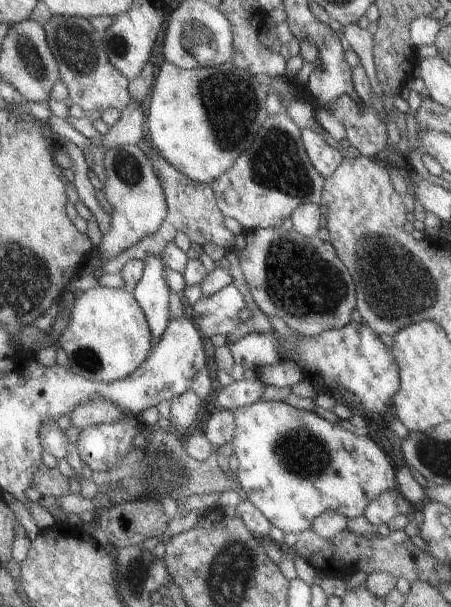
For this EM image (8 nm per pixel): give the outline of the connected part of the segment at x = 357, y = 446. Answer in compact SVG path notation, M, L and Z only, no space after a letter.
M258 400L234 408L231 453L238 459L236 481L272 526L286 533L310 528L323 511L360 517L376 495L395 487L394 459L367 434L350 432L313 411L280 401Z

